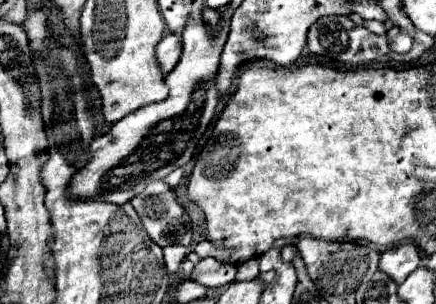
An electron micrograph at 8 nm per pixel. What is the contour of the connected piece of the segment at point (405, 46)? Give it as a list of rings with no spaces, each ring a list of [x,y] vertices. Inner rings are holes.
[[[398,33],[392,39],[392,51],[396,53],[408,53],[412,49],[412,37],[408,37],[406,33]]]

